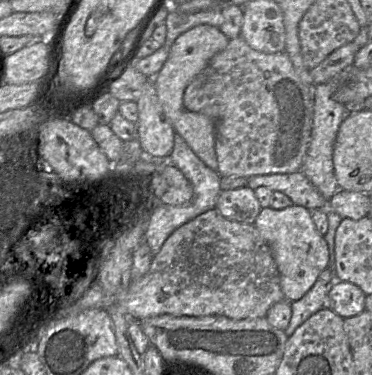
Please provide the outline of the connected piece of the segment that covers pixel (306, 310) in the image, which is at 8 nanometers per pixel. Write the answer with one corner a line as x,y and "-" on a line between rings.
317,279
312,288
300,300
291,302
291,320
287,329
284,330
287,337
290,337
309,317
327,306
329,286
330,284

